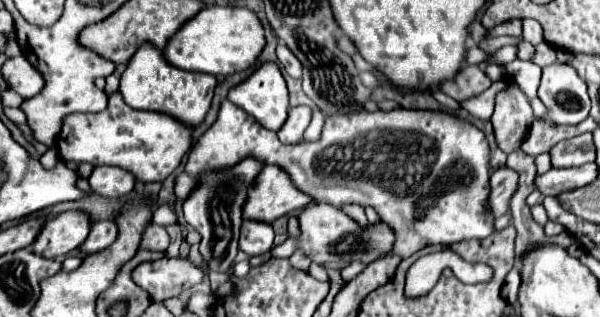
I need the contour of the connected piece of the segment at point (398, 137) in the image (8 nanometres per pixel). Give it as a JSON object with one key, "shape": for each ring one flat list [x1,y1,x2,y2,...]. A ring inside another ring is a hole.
{"shape":[[224,99,218,119,196,141,186,163,186,171,190,175,198,175,198,171,234,167,234,163,238,163,238,159,246,159,246,155,254,155,254,159,262,159,266,165,282,167,292,183,314,201,326,201,336,207,346,203,374,207,380,221,388,223,394,231,394,251,390,253,402,255,402,259,408,259,412,253,430,243,450,245,466,239,484,239,486,235,494,233,494,219,490,219,490,215,486,215,486,207,482,207,482,203,486,203,486,183,490,183,488,141,484,133,466,119,448,113,392,109,376,113,326,115,318,141,284,145,278,141,274,131,262,129,262,125,252,115,246,115,240,107]]}

